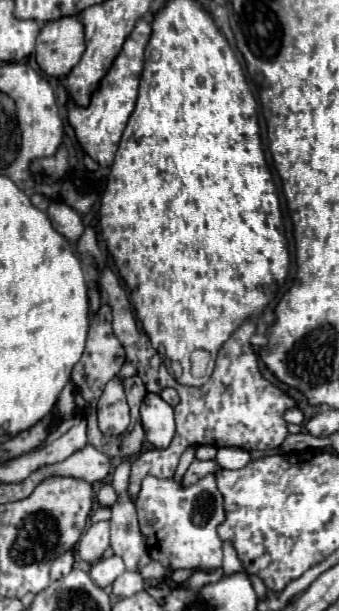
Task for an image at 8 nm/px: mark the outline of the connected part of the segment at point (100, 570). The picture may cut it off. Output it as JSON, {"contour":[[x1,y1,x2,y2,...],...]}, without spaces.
{"contour":[[112,556,112,558,100,560,98,564,92,566,90,578,92,578,100,588,106,588,106,586,110,586,122,572,124,572,124,562,122,562,122,558]]}

